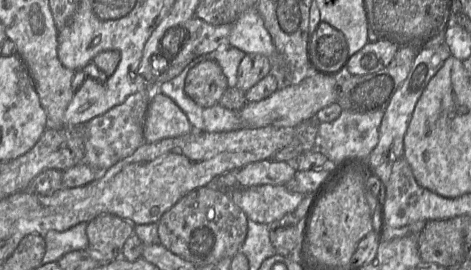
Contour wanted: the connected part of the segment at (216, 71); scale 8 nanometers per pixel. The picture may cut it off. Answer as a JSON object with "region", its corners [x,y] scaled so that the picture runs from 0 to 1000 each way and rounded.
{"region":[[[448,219],[429,222],[412,241],[391,311],[393,344],[429,396],[465,385],[484,326],[482,285],[465,237]]]}

